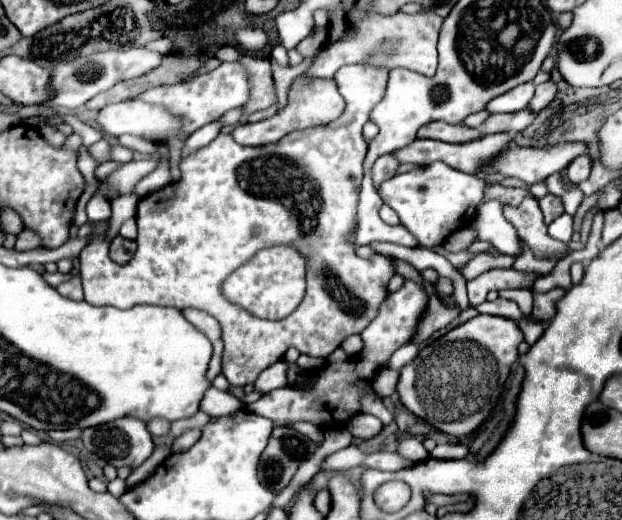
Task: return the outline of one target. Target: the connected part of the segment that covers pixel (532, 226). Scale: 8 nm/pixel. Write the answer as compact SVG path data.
M527 197L517 209L505 207L505 217L517 229L519 239L527 241L529 249L533 249L533 255L537 259L545 259L545 257L561 259L571 253L567 243L555 241L547 235L547 225L543 223L543 213L539 209L537 199Z

